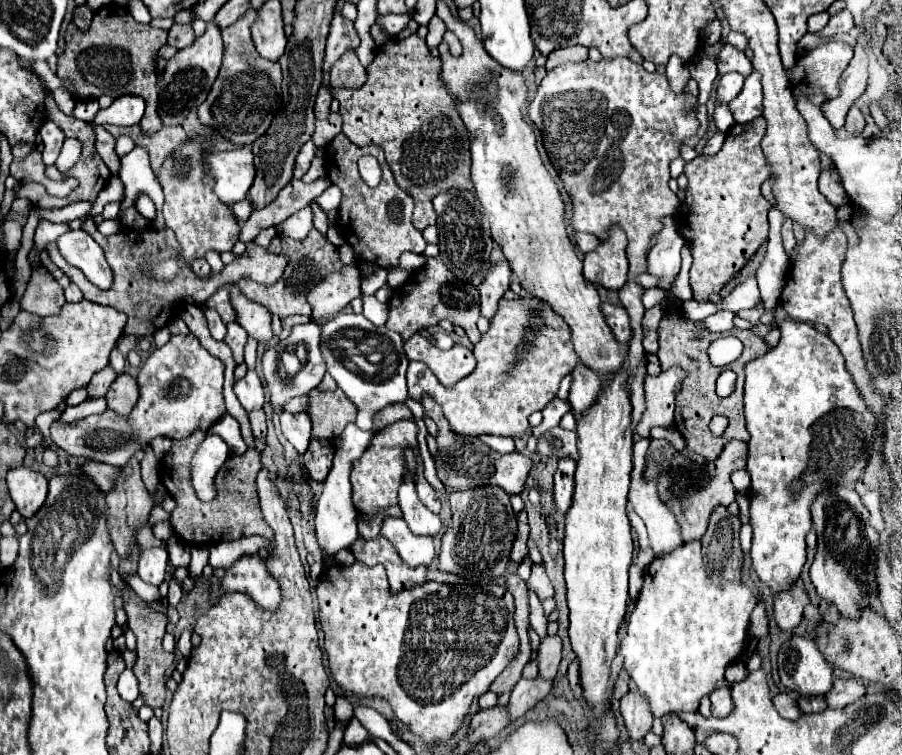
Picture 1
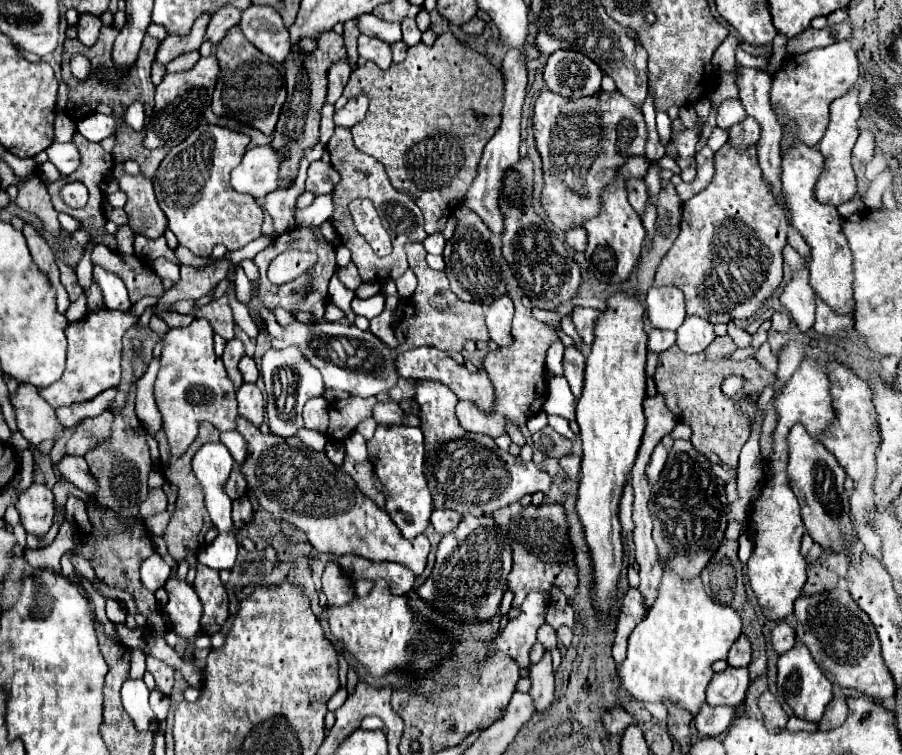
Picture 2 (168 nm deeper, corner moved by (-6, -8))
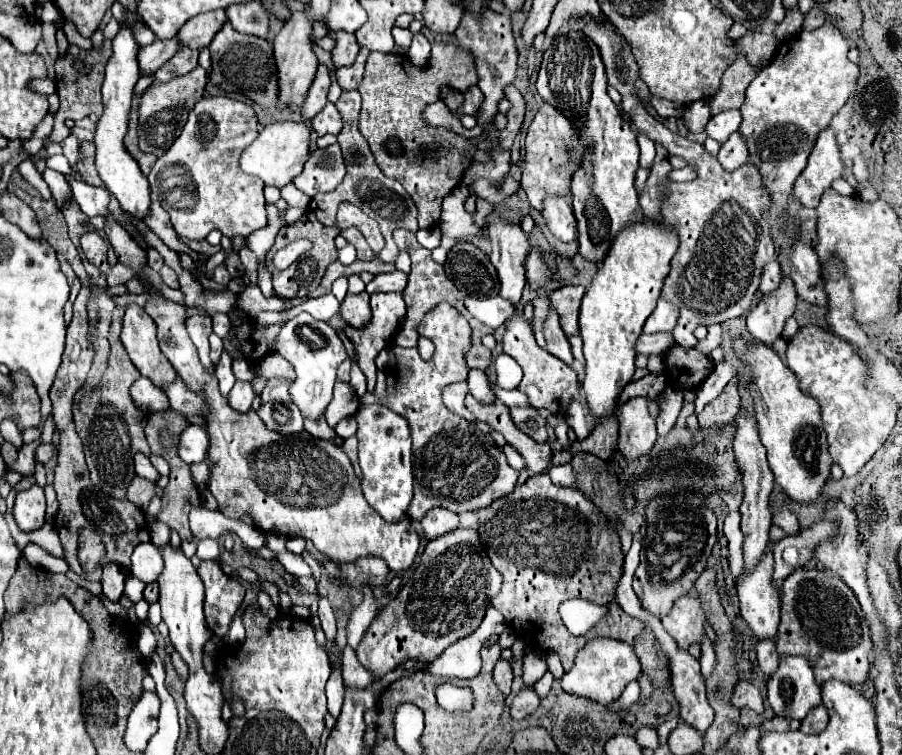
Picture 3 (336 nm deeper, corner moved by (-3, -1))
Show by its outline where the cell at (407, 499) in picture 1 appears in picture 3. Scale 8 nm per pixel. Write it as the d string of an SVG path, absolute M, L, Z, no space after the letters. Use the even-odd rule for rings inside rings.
M361 405L355 413L359 423L359 465L363 469L363 495L369 505L389 523L407 517L413 501L413 463L411 429L405 417L389 411L385 405Z

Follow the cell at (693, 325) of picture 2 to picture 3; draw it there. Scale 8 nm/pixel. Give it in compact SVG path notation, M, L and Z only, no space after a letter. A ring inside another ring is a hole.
M655 333L655 335L641 335L637 341L637 353L665 353L675 343L673 333Z

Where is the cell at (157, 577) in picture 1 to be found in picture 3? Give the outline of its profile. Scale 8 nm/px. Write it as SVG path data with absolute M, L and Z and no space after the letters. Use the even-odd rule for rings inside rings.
M141 543L131 555L131 575L145 583L153 583L163 571L161 551L151 543Z

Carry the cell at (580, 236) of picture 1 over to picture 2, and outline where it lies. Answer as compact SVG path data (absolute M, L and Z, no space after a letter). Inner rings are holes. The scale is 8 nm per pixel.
M570 228L566 232L566 244L572 246L576 252L584 252L586 250L586 232L584 232L584 228Z

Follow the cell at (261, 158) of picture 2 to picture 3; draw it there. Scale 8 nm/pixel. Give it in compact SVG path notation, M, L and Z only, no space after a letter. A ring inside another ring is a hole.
M285 121L285 123L265 125L257 135L257 139L241 153L239 165L245 173L263 179L265 185L273 185L281 189L293 183L297 175L301 175L307 155L309 155L309 127L305 127L303 123Z

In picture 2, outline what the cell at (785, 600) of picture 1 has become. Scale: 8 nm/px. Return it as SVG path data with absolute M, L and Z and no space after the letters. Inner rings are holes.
M782 620L780 624L776 624L772 628L772 650L776 654L788 652L794 644L796 644L796 638L792 632L792 624L788 620Z

